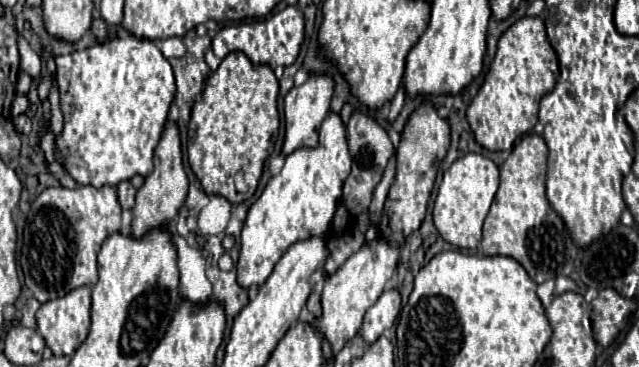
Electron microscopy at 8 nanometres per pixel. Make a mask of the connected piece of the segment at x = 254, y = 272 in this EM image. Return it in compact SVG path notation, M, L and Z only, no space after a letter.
M329 113L319 129L319 145L317 147L301 147L287 155L283 169L273 175L263 191L263 195L251 205L245 227L241 233L241 253L237 263L237 281L251 289L271 275L275 263L281 259L281 255L293 245L295 241L307 239L309 235L325 235L331 227L331 219L337 211L339 199L341 199L341 187L351 171L351 157L349 157L349 143L347 143L347 127L339 113Z

